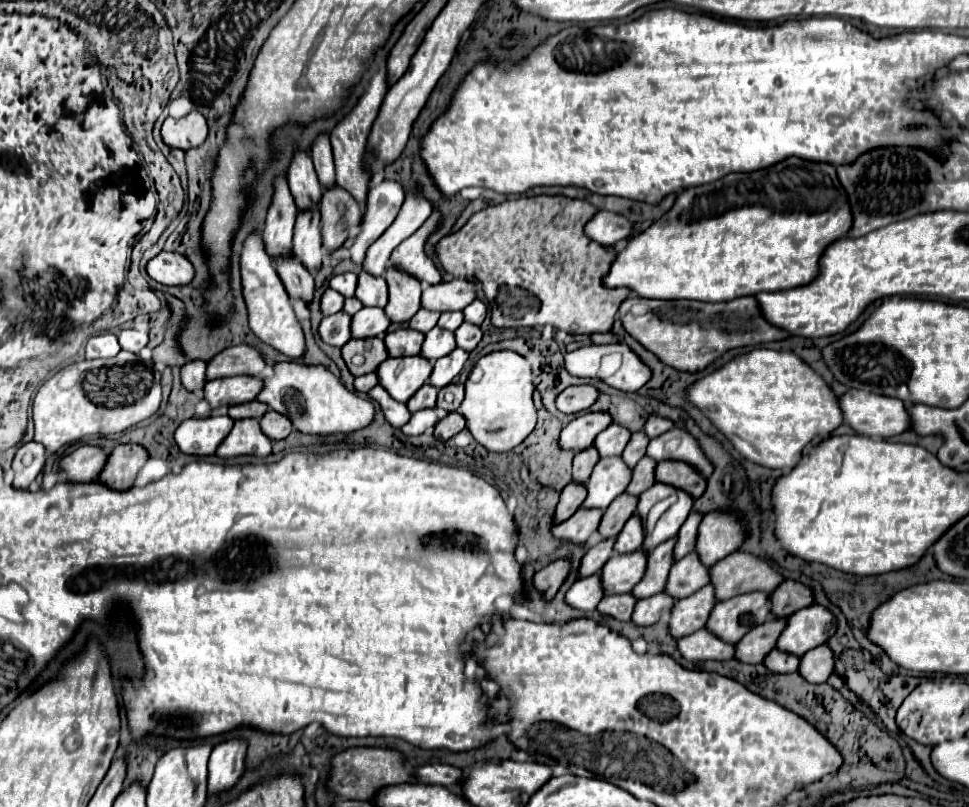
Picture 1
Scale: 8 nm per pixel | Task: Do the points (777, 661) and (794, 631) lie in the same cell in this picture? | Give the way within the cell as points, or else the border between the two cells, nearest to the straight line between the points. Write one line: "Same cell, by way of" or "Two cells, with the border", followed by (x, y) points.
Two cells, with the border (776, 649), (800, 657)

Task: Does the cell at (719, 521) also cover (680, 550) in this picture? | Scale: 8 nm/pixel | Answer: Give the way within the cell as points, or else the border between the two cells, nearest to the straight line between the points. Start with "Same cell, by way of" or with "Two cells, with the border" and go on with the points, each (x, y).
Two cells, with the border (694, 551), (696, 535), (698, 534), (698, 527), (701, 523), (702, 517)

